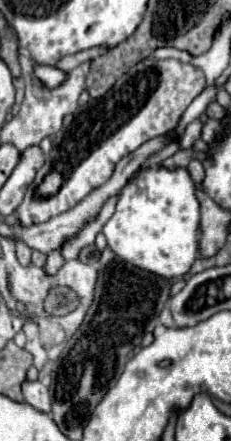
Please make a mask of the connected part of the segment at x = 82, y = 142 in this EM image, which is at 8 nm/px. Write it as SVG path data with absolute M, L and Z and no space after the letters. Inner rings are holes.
M154 57L142 59L124 73L104 97L92 99L88 105L64 117L64 125L52 139L52 151L46 155L44 167L36 173L34 183L28 187L24 201L16 209L18 223L22 227L30 227L72 209L78 201L82 201L82 197L86 197L86 193L110 179L114 165L124 155L138 149L150 137L174 129L190 101L204 87L204 73L190 63L180 63L176 59L158 61ZM52 171L64 177L60 191L52 197L34 197L42 179Z

